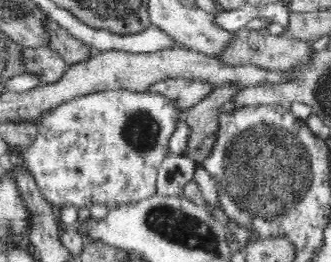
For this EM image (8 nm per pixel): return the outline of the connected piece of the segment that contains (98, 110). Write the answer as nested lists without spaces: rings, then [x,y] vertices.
[[[116,88],[89,92],[41,115],[35,142],[29,148],[22,149],[23,161],[26,161],[27,169],[34,176],[43,200],[56,211],[70,206],[79,209],[102,205],[111,209],[137,204],[157,194],[158,172],[163,159],[170,155],[170,140],[180,118],[185,119],[185,111],[177,108],[169,98],[149,89],[133,92]]]

